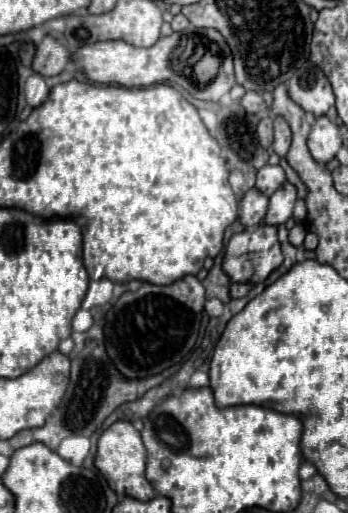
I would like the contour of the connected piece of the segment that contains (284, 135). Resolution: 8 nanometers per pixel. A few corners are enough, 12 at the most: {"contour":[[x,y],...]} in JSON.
{"contour":[[275,116],[271,150],[283,158],[291,146],[287,120]]}

